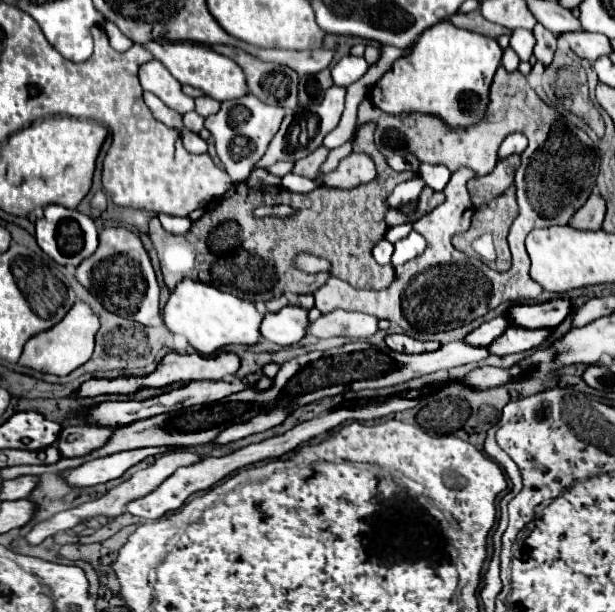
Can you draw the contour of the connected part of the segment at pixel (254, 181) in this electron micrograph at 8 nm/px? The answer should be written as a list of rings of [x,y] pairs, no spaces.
[[[257,169],[249,175],[249,179],[245,181],[251,189],[259,189],[259,187],[281,187],[281,177],[267,173],[267,169]]]

